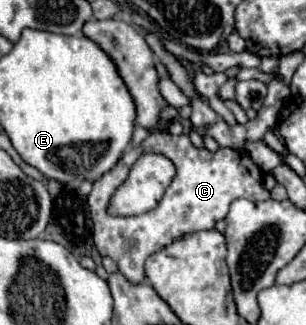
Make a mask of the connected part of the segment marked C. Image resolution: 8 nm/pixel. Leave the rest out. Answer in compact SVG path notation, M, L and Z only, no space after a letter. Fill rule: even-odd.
M156 131L156 133L150 133L142 145L138 149L128 149L126 155L120 157L120 161L108 171L104 173L100 179L94 181L94 187L88 195L88 205L90 205L90 215L92 215L92 223L94 223L94 245L98 249L98 253L102 257L112 257L120 269L120 273L130 281L130 283L142 283L144 281L144 261L148 259L148 255L160 251L162 247L174 243L176 239L180 239L180 235L190 235L190 233L196 233L196 231L206 231L206 229L214 229L216 221L224 219L228 215L228 207L234 199L238 197L246 197L250 201L266 201L270 199L270 191L264 187L264 179L262 179L262 185L260 185L260 175L264 177L264 173L260 171L260 167L250 159L250 155L246 151L234 151L234 149L218 149L218 151L208 151L208 149L196 149L188 135L178 135L178 137L172 137L170 133L162 133L162 131ZM146 151L158 151L162 155L166 155L174 165L176 165L176 177L172 181L172 185L168 187L162 203L144 213L144 215L136 215L136 217L114 217L114 215L108 215L108 203L110 203L110 197L114 193L114 189L124 181L124 177L128 175L130 167L134 165L134 161L146 153Z

